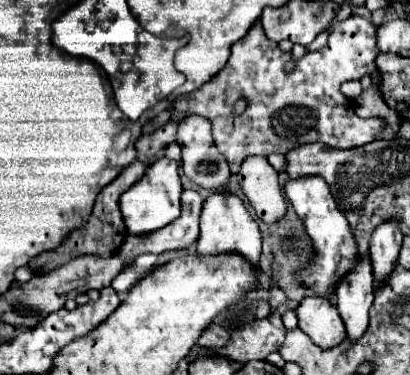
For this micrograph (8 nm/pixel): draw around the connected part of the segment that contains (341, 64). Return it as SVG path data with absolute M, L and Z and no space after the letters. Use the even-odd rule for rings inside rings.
M351 16L345 22L333 26L329 42L323 50L307 52L301 60L297 60L295 70L287 74L283 68L285 64L291 62L291 54L281 52L275 42L265 38L261 22L257 20L249 28L249 32L231 46L231 58L225 64L225 68L217 76L213 76L213 80L203 84L199 90L187 94L187 112L199 114L211 122L215 146L229 162L231 172L239 172L243 158L249 154L261 154L261 156L267 156L273 152L285 154L289 146L297 146L301 142L323 142L333 148L365 146L377 140L379 132L387 126L387 122L383 118L361 120L355 114L353 104L341 94L341 84L349 80L359 80L365 74L371 74L375 70L375 58L379 54L375 40L377 40L377 28L373 26L373 22L361 16ZM237 100L247 102L247 108L243 110L243 114L235 114Z

